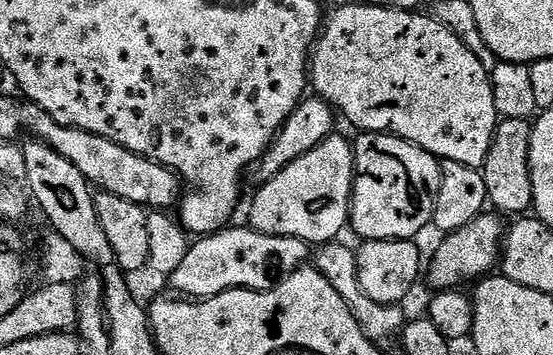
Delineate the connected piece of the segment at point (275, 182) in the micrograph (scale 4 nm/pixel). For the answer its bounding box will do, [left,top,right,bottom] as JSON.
[249,135,354,247]

